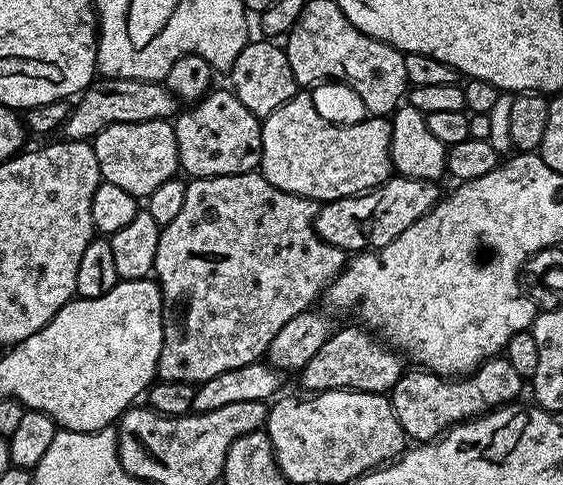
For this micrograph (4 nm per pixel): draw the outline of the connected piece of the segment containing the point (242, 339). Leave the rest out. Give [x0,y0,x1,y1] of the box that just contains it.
[153,173,346,385]

